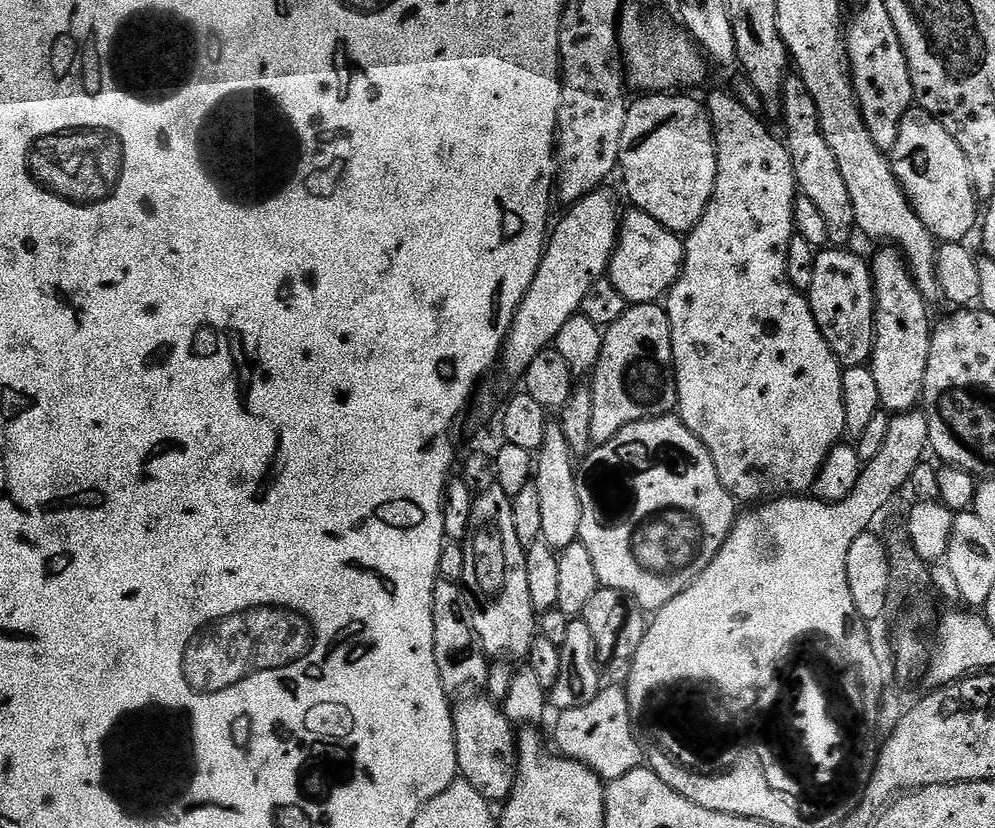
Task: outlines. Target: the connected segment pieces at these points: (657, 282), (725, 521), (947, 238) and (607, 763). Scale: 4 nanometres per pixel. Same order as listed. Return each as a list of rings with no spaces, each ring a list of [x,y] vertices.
[[[628,210],[623,213],[620,226],[620,239],[616,241],[616,249],[608,264],[607,279],[612,281],[618,294],[628,300],[629,305],[657,303],[675,284],[684,265],[684,240],[669,228],[663,228],[654,218],[650,218],[639,210]]]
[[[676,414],[634,422],[610,442],[595,445],[578,472],[578,498],[582,506],[579,543],[590,550],[601,585],[626,594],[648,614],[678,598],[714,562],[738,515],[738,501],[722,486],[710,454]]]
[[[913,107],[902,120],[898,142],[894,142],[890,153],[890,163],[892,173],[904,187],[908,201],[926,230],[940,242],[958,244],[967,241],[972,227],[978,224],[978,198],[968,173],[966,156],[958,142],[954,142],[950,130],[923,108]]]
[[[601,687],[594,702],[560,712],[557,717],[555,751],[559,755],[584,764],[605,782],[622,778],[622,774],[630,774],[630,770],[641,767],[642,749],[637,740],[637,729],[631,720],[628,694],[623,687]]]

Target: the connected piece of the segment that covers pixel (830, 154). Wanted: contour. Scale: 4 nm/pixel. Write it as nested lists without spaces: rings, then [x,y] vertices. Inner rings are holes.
[[[792,74],[785,79],[782,89],[782,101],[784,100],[784,128],[788,131],[786,135],[786,147],[790,154],[790,162],[792,163],[792,173],[796,176],[796,187],[806,198],[810,198],[810,202],[814,202],[814,206],[818,206],[818,214],[822,214],[822,222],[824,229],[828,235],[828,244],[832,246],[848,246],[852,240],[852,232],[857,231],[856,219],[854,218],[854,202],[850,202],[850,190],[846,190],[846,182],[842,180],[842,170],[838,170],[838,162],[834,162],[834,150],[830,150],[830,146],[826,146],[826,138],[820,129],[820,119],[818,118],[818,106],[814,102],[814,98],[810,98],[810,90],[806,90],[806,82],[802,82],[799,74]]]

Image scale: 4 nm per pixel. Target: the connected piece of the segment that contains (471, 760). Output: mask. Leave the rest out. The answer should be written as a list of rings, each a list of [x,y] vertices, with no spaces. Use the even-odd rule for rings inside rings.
[[[487,698],[461,699],[455,705],[452,725],[456,739],[459,775],[489,802],[507,800],[516,785],[518,732],[514,724],[504,716],[503,707]]]

